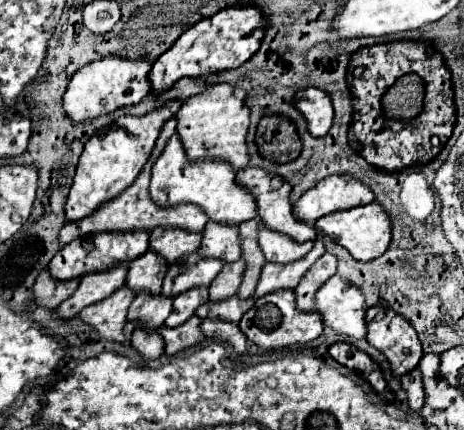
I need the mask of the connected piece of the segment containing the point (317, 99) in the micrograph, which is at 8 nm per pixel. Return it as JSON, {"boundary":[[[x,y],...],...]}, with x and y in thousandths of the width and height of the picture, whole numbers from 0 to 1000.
{"boundary":[[[681,202],[642,212],[634,244],[659,272],[664,300],[677,319],[698,319],[711,305],[716,277],[720,277],[720,249],[716,249],[716,230],[703,212],[681,207]]]}

